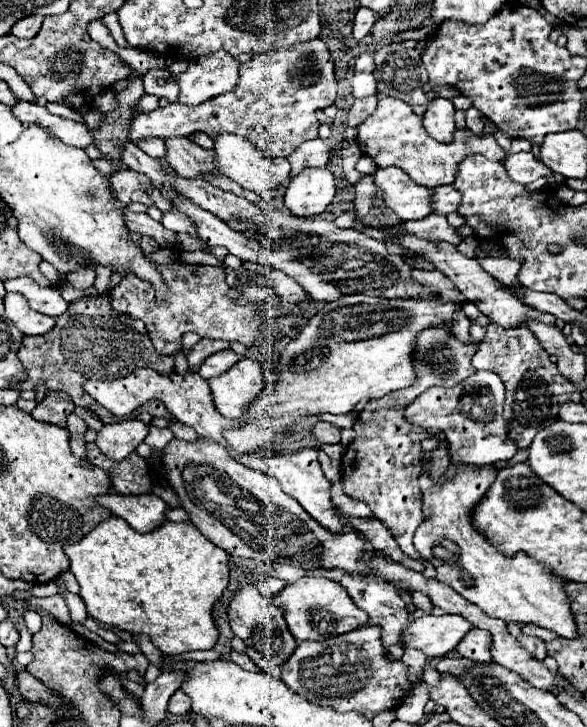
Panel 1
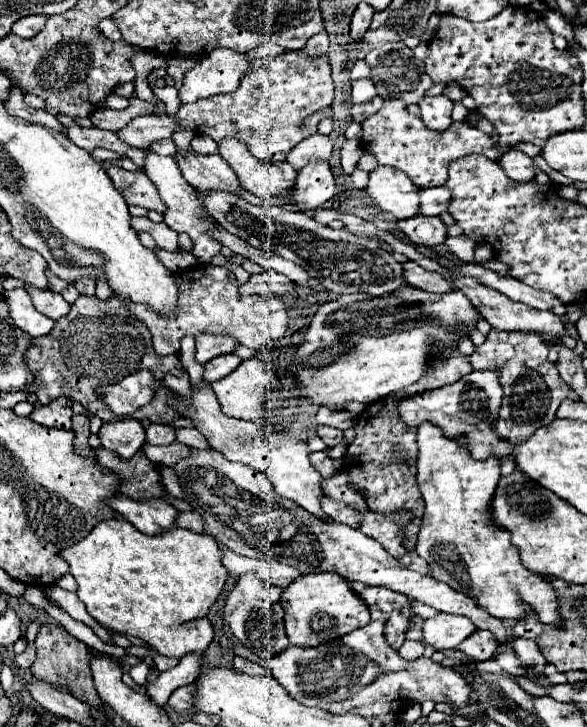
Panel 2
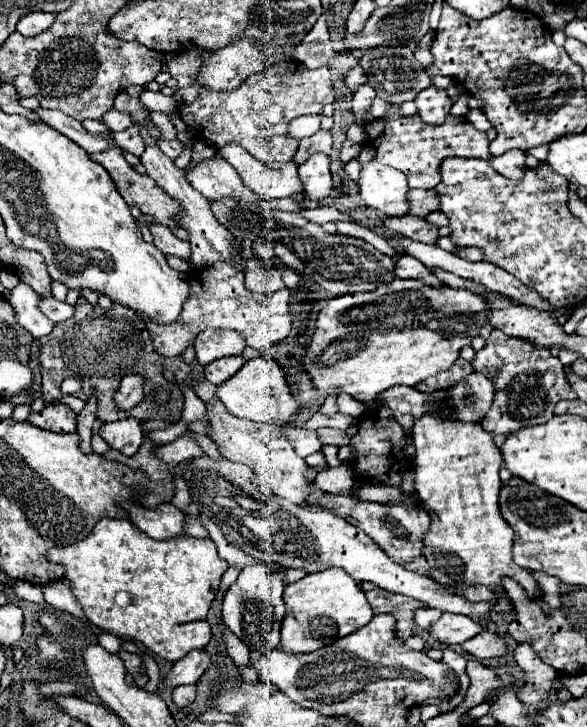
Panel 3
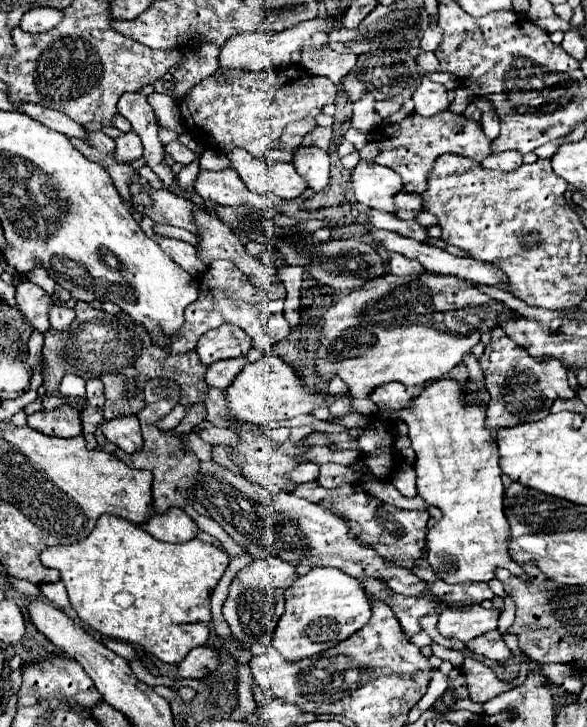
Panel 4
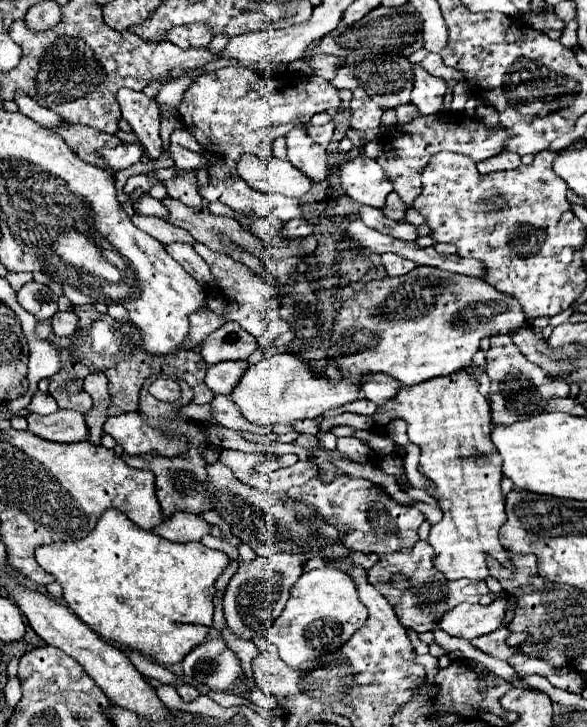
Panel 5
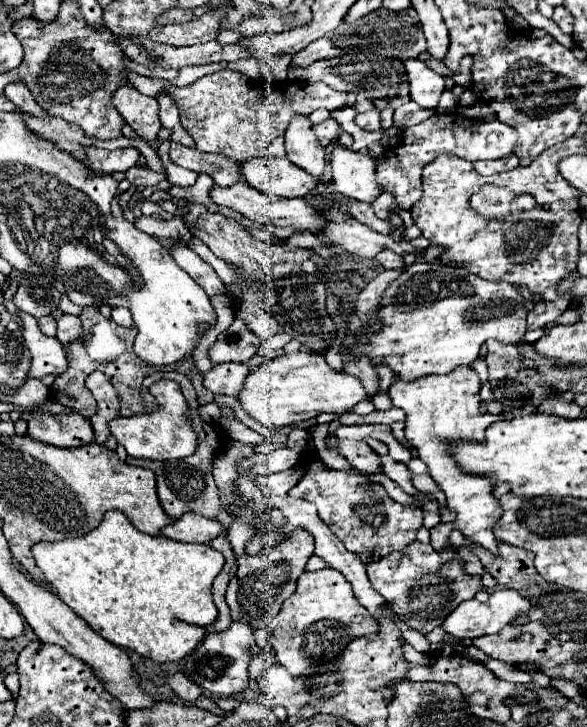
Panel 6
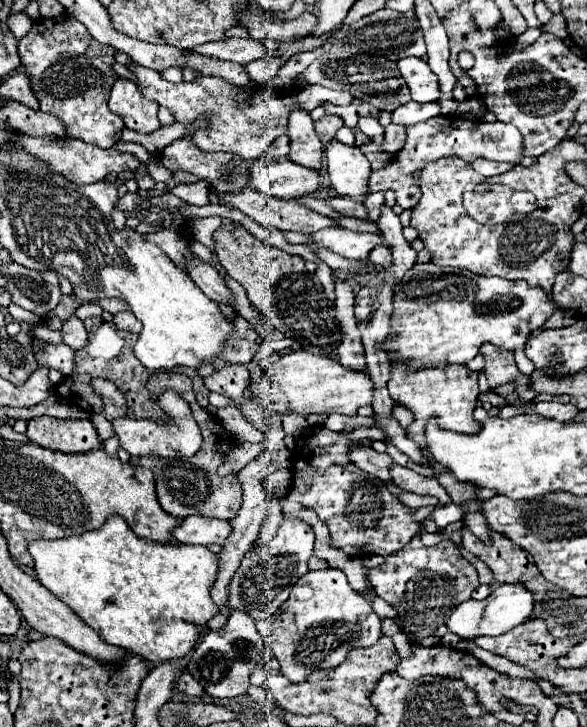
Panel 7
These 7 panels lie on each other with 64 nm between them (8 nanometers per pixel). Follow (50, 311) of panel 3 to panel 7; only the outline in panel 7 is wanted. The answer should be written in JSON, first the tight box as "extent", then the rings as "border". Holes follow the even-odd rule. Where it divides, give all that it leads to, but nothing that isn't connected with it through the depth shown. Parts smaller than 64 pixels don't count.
{"extent":[60,316,88,350],"border":[[[72,316],[72,320],[68,320],[68,324],[64,324],[60,332],[64,344],[68,344],[72,350],[80,350],[84,348],[84,344],[88,344],[88,332],[84,328],[84,322],[76,316]]]}

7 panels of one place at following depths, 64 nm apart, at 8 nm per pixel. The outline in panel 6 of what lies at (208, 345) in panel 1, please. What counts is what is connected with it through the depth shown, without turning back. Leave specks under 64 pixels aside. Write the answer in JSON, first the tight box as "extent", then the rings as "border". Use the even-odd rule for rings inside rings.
{"extent":[208,318,260,364],"border":[[[236,318],[228,330],[224,330],[214,346],[210,348],[208,356],[214,364],[222,362],[248,362],[260,346],[260,338],[248,330],[248,326]]]}

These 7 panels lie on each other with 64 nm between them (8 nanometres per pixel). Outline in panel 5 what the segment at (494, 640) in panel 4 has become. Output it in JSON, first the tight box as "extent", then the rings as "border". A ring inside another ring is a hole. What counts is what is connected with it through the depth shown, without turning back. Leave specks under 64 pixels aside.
{"extent":[472,626,524,660],"border":[[[502,626],[502,628],[498,628],[496,632],[492,632],[488,636],[478,636],[476,640],[472,640],[472,646],[476,646],[484,654],[494,656],[498,660],[510,660],[516,654],[524,654],[522,646],[508,646],[506,644],[508,636],[510,636],[510,630],[506,626]]]}

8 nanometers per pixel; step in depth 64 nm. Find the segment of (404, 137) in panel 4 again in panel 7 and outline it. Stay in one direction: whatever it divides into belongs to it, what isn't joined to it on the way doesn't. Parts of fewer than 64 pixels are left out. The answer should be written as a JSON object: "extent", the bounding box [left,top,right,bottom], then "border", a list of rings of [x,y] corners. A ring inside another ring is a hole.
{"extent":[368,116,524,209],"border":[[[436,116],[426,122],[418,122],[414,126],[408,126],[408,138],[404,148],[392,156],[392,162],[388,164],[386,170],[372,172],[368,190],[378,192],[378,190],[394,190],[398,206],[403,209],[412,209],[421,198],[419,183],[414,182],[414,172],[422,170],[428,162],[446,158],[446,156],[458,156],[466,162],[472,162],[476,158],[488,158],[496,162],[512,162],[520,164],[524,158],[524,148],[522,148],[522,136],[518,128],[512,124],[504,122],[478,122],[478,120],[462,120],[462,118],[452,118],[452,116]]]}

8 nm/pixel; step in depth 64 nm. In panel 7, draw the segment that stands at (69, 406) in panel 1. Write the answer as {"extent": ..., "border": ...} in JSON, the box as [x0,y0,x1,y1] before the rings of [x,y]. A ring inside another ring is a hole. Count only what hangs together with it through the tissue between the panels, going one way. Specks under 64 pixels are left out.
{"extent":[26,416,100,454],"border":[[[40,416],[28,420],[26,436],[32,444],[64,454],[84,454],[100,448],[96,428],[90,420],[58,420]]]}

